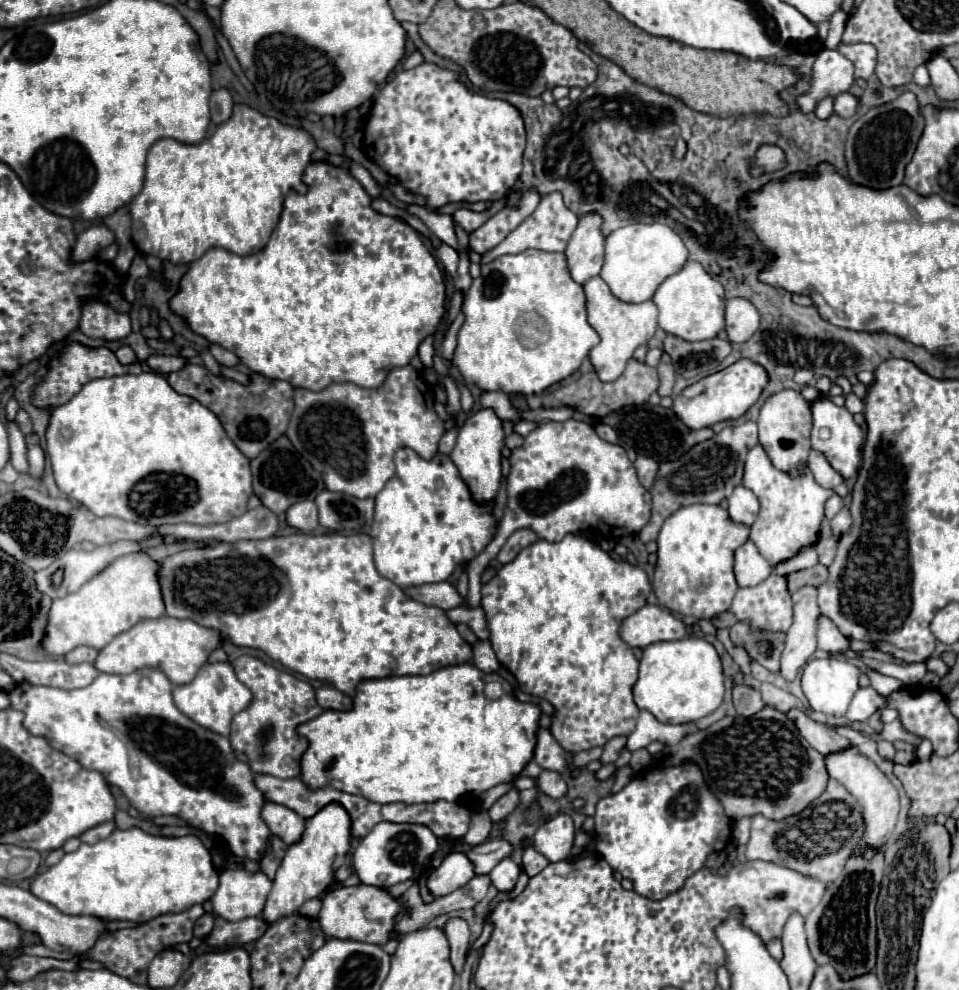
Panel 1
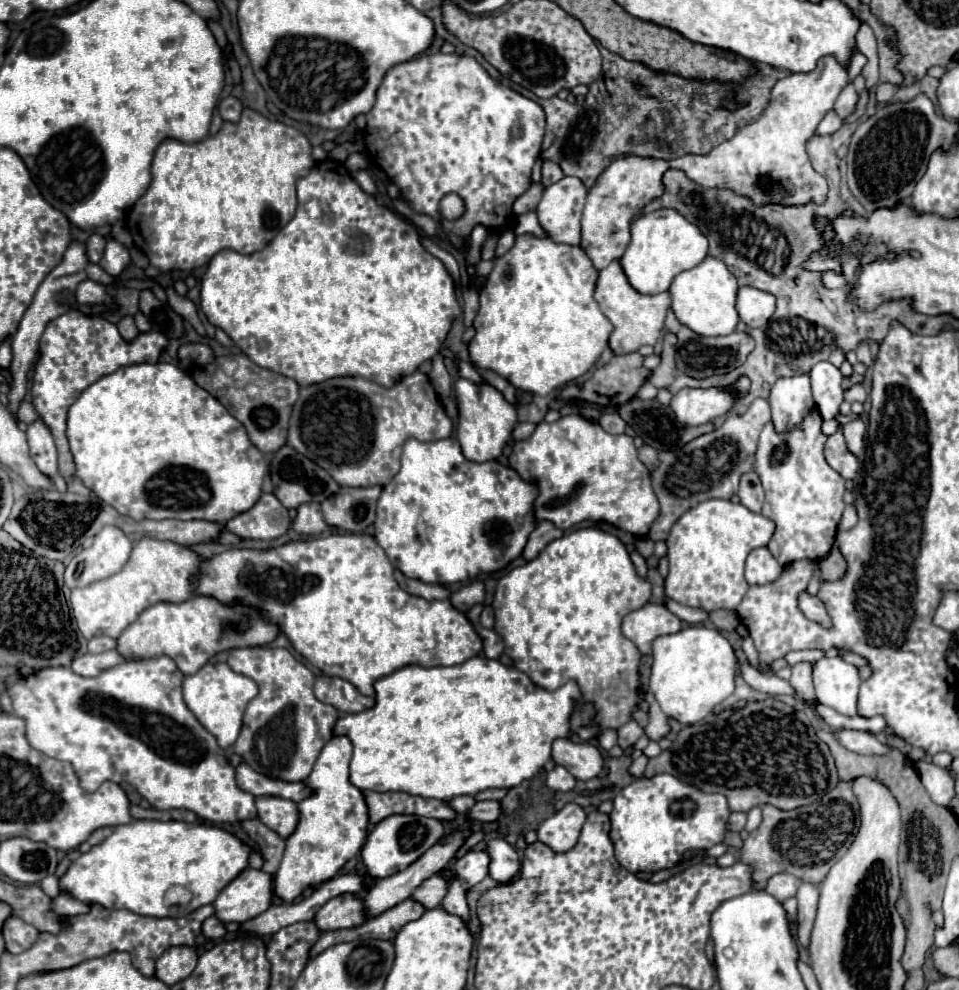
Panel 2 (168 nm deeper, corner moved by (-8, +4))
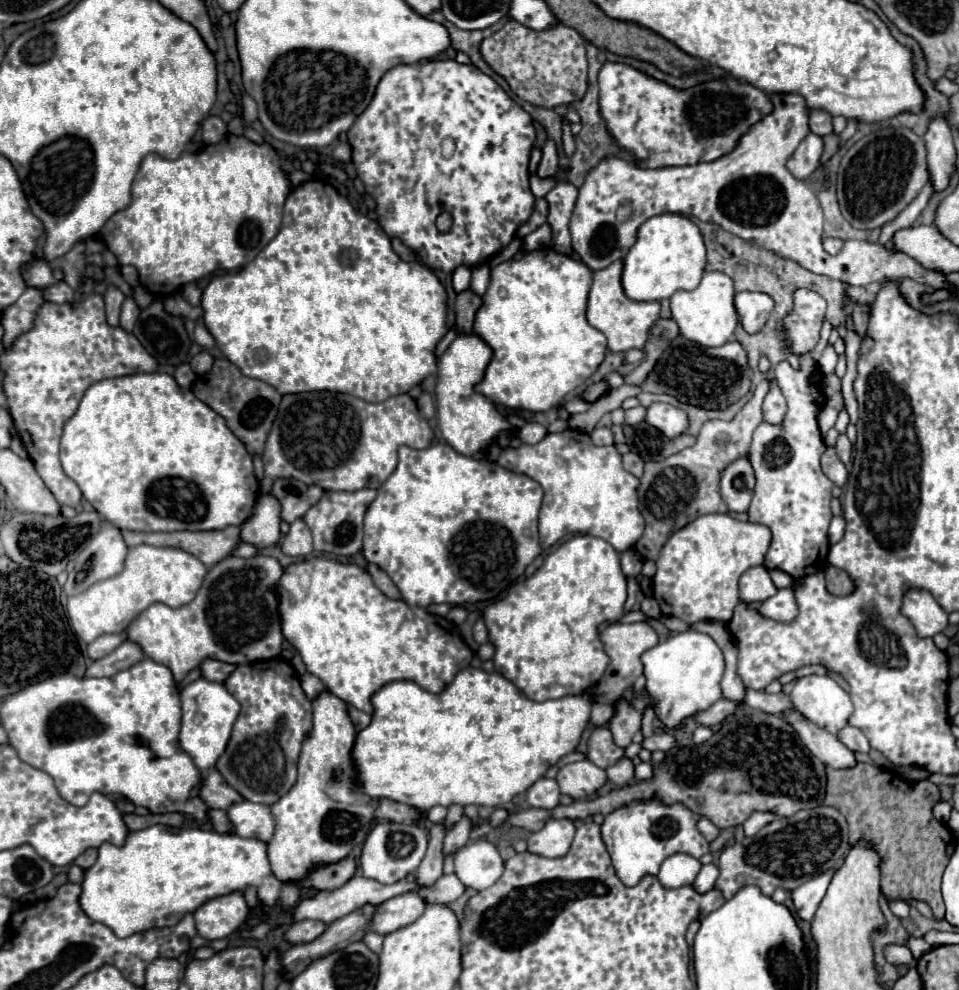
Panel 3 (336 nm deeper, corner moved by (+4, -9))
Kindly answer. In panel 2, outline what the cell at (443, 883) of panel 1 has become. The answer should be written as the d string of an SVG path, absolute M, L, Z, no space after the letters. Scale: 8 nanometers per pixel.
M435 873L429 879L425 879L413 893L411 899L421 903L425 909L433 909L437 905L441 905L445 891L449 887L449 875L451 873Z

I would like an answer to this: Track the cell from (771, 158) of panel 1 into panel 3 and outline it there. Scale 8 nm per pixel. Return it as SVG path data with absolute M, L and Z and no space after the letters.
M769 94L769 100L773 112L753 124L733 152L715 162L649 170L615 156L601 160L579 188L579 198L569 222L573 250L581 256L581 262L593 272L607 268L615 260L625 258L627 250L635 244L637 228L645 220L663 212L677 212L715 222L723 230L753 240L781 258L791 258L815 274L827 274L853 286L911 278L919 284L943 288L943 276L921 268L921 264L905 256L905 252L885 248L877 242L847 240L837 256L829 256L823 250L823 210L819 198L807 182L797 180L787 168L787 160L809 134L809 108L805 108L805 98L797 94Z

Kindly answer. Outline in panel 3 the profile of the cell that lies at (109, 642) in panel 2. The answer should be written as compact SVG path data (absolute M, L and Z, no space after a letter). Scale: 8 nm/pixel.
M109 634L109 636L99 636L93 644L89 644L87 654L91 660L99 660L101 656L111 654L121 642L125 642L125 634Z

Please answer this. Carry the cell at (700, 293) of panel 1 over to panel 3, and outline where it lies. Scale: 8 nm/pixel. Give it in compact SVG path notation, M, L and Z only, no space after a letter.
M705 272L701 278L701 284L695 290L677 290L671 296L671 316L679 326L681 336L685 336L687 340L693 340L701 346L721 346L725 342L729 342L733 338L733 330L737 328L739 320L737 320L737 312L733 306L733 280L729 276L725 276L723 272Z

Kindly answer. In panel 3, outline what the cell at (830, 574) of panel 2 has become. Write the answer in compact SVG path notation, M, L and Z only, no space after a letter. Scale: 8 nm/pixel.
M827 566L823 572L825 572L827 590L829 590L831 594L835 594L835 596L845 596L845 594L849 594L849 592L853 590L853 582L851 582L851 578L849 578L843 570L839 570L839 568L835 568L835 566Z

